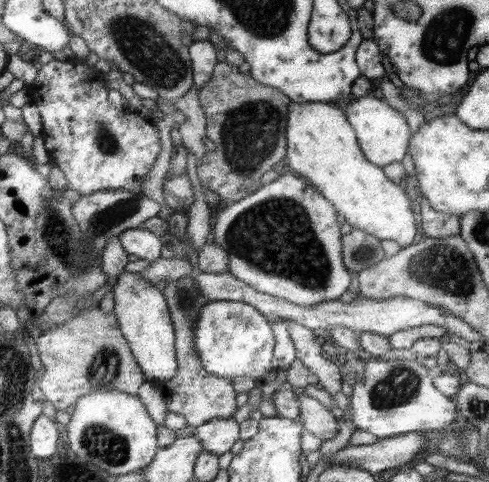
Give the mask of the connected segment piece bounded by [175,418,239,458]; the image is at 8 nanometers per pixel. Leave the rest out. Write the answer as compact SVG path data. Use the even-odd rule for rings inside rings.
M233 418L227 420L211 420L205 426L197 426L197 428L181 428L175 430L177 438L197 438L203 446L205 452L215 454L217 458L225 452L231 450L231 446L235 444L237 436L239 436L239 426L233 422Z

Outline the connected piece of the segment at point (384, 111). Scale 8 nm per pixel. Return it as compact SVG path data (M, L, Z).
M363 96L363 98L353 100L343 110L343 114L347 116L349 124L353 126L355 134L357 134L357 140L359 140L359 146L361 146L365 158L379 168L383 168L387 164L401 164L401 158L405 156L405 152L409 152L407 140L411 140L411 134L409 134L409 128L405 124L403 116L397 110L393 110L381 102L383 100L379 100L379 98Z

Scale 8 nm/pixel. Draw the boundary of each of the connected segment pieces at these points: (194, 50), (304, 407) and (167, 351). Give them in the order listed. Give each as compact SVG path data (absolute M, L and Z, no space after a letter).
M193 40L189 46L189 58L193 58L193 82L197 84L195 88L201 90L211 80L213 70L219 64L217 48L207 40Z
M299 396L299 410L301 410L301 420L307 432L311 432L315 438L323 440L331 440L337 436L337 416L323 408L317 400L309 398L309 396Z
M121 272L115 286L113 286L113 300L115 300L115 316L121 322L121 334L127 340L129 348L133 350L133 358L141 370L145 370L147 382L169 382L177 376L179 364L175 364L173 352L173 326L165 308L159 288L147 286L147 282L129 272Z

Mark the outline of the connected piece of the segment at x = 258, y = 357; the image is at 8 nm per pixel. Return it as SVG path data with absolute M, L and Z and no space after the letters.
M207 302L193 324L193 346L201 360L201 366L227 382L235 378L253 378L263 382L269 374L271 350L275 348L275 336L271 334L269 322L261 312L245 302Z

